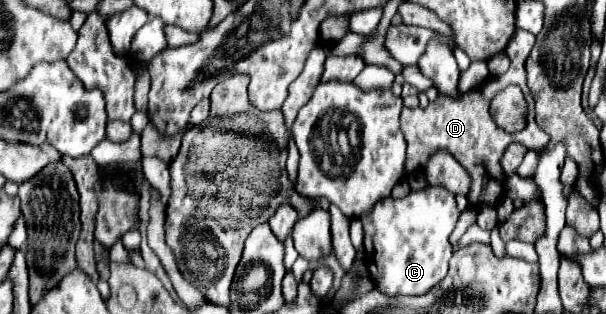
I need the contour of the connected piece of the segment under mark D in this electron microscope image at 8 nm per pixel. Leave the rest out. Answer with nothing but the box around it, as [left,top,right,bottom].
[401,30,549,206]

